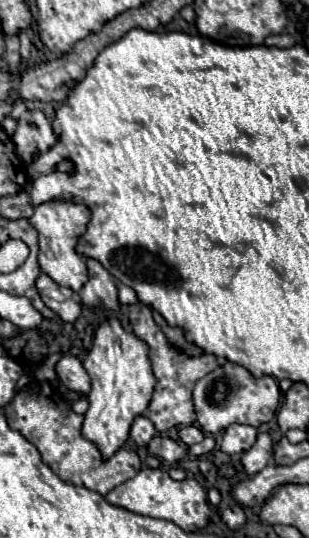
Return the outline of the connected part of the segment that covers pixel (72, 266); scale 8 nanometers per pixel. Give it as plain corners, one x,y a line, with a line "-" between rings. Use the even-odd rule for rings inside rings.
49,200
43,204
37,204
33,208
33,216
29,218
29,224
39,234
39,266
41,270
53,278
59,286
67,286
75,292
81,290
81,286
87,282
87,266
81,254
75,252
79,236
85,234
87,224
91,220
91,210
85,204
79,204
75,200

